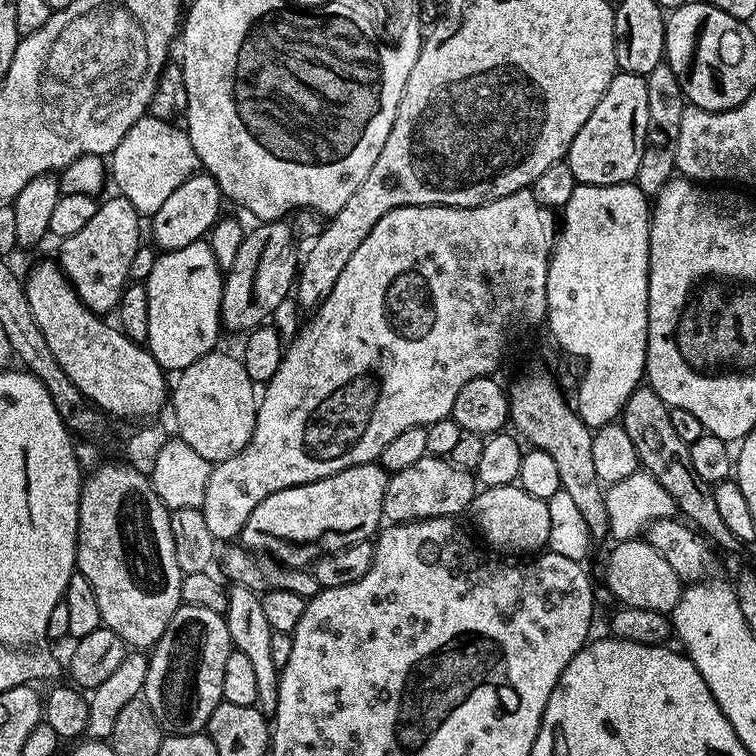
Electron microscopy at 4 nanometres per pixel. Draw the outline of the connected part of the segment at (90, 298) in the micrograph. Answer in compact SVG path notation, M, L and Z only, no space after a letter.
M113 194L105 204L97 207L96 213L82 230L59 241L60 269L71 280L73 290L91 312L105 314L119 305L130 280L134 254L142 245L140 220L141 213L125 196Z

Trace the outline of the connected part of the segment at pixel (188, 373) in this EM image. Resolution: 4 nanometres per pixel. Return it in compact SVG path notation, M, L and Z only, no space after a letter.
M220 351L208 352L181 369L170 392L170 410L174 412L177 435L211 464L240 453L253 436L257 420L256 384L239 357Z

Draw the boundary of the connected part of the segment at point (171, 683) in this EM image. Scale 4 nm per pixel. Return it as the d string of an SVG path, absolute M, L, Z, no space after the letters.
M181 603L174 618L170 618L170 626L151 649L142 693L142 699L169 733L194 734L207 729L214 706L224 698L222 673L226 671L226 658L233 651L230 630L221 613Z

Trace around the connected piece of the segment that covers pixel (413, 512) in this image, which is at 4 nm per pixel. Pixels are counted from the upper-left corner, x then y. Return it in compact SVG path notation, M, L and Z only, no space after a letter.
M424 456L414 466L406 466L406 470L391 473L386 486L386 494L382 498L382 517L388 524L408 524L412 520L429 520L439 516L459 517L459 512L467 513L472 500L478 491L478 481L469 469L457 468L451 459L443 456Z

